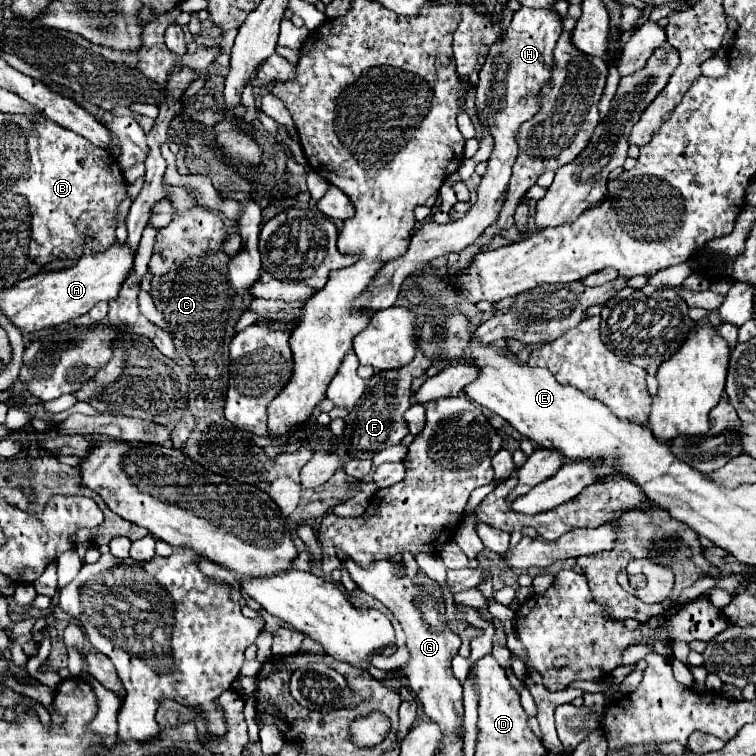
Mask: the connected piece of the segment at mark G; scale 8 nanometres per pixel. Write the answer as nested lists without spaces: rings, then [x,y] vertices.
[[[345,557],[343,567],[349,571],[351,579],[363,593],[381,601],[401,623],[407,637],[405,647],[409,651],[409,661],[405,667],[401,667],[401,671],[407,687],[421,701],[425,715],[433,721],[439,721],[443,729],[455,729],[463,717],[463,689],[461,683],[453,677],[451,659],[457,655],[461,639],[449,629],[447,619],[439,619],[439,611],[445,611],[443,587],[425,571],[419,571],[415,577],[407,577],[403,561],[379,559],[373,561],[371,567],[361,567],[353,559]]]

